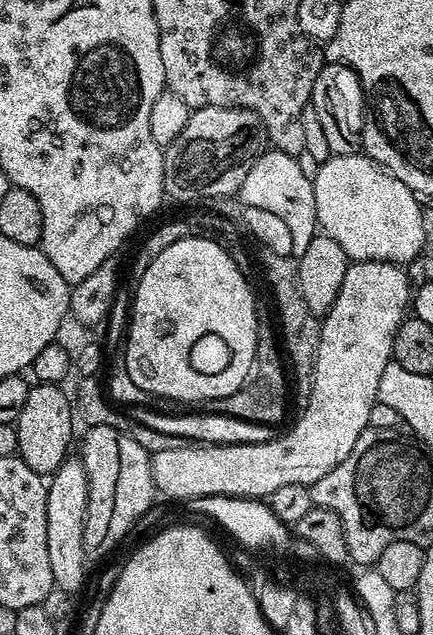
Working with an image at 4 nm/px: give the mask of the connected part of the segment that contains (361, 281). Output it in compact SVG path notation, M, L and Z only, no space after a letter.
M357 260L347 265L347 273L341 282L341 290L337 294L337 298L333 302L333 306L322 317L319 326L319 345L317 346L317 362L315 363L315 373L313 374L313 390L307 405L298 413L299 417L295 420L295 425L288 430L284 436L276 435L269 442L264 444L201 444L192 443L190 446L184 446L177 450L161 450L151 456L151 473L153 474L153 482L156 489L160 493L163 492L167 496L172 496L175 500L187 500L193 502L199 496L249 496L252 498L266 498L273 494L273 490L278 490L281 486L301 486L306 484L310 486L313 482L317 482L317 478L325 478L325 474L329 474L340 464L345 462L345 458L349 458L349 454L353 450L353 446L357 446L357 438L361 438L361 430L365 430L365 426L369 422L369 414L374 410L379 399L379 383L381 382L381 373L384 372L385 366L392 363L393 342L400 324L405 319L405 313L408 311L409 301L412 299L413 289L407 280L407 273L400 265L390 264L384 260Z

